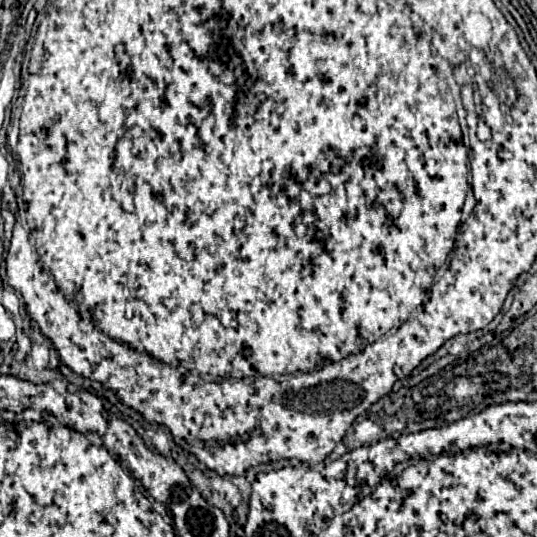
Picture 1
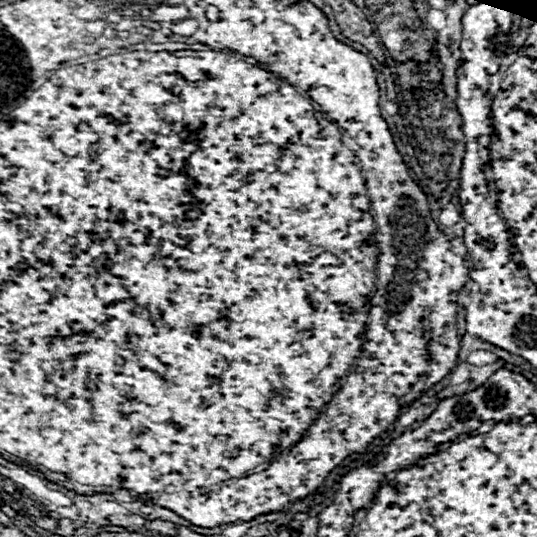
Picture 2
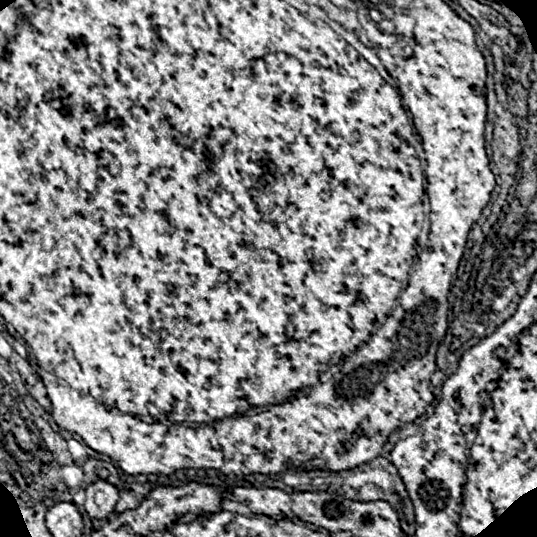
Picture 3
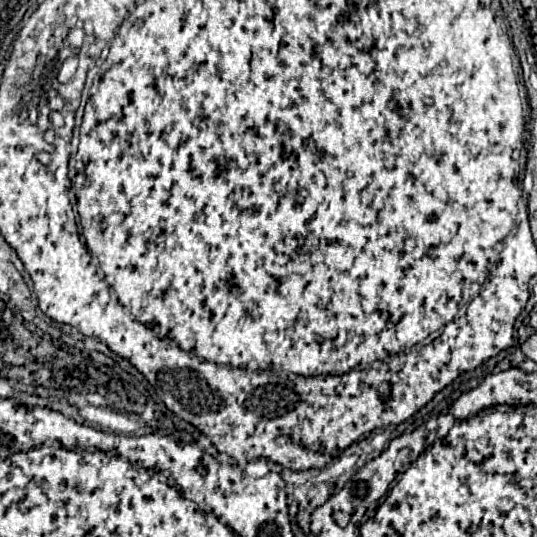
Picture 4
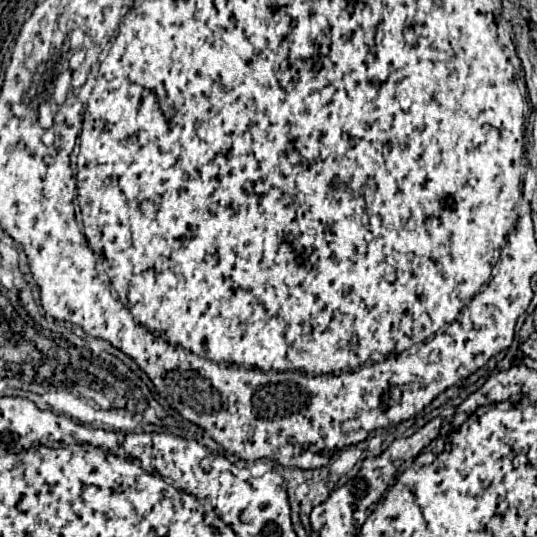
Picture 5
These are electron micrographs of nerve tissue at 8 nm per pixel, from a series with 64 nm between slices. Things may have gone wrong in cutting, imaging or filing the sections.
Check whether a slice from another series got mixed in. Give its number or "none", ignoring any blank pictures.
none

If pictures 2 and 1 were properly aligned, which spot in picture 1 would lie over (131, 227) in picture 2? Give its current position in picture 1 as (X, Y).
(275, 125)

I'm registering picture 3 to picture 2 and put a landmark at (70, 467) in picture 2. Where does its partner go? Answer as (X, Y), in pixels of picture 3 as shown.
(3, 292)

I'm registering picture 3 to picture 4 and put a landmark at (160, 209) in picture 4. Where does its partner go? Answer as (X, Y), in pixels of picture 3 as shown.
(337, 165)

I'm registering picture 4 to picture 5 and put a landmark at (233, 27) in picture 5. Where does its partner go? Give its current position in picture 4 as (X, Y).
(233, 27)

